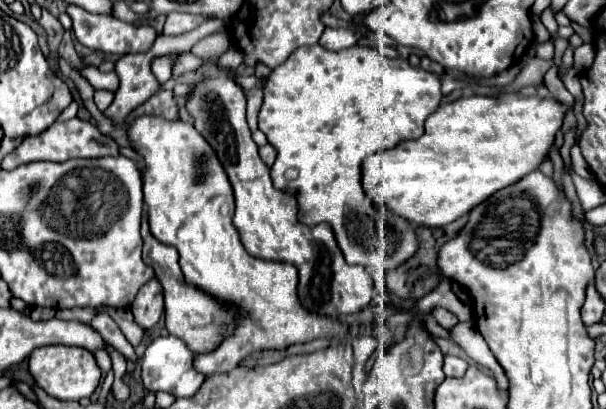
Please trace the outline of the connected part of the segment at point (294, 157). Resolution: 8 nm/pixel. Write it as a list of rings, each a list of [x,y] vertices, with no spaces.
[[[315,44],[315,46],[301,46],[297,48],[281,66],[275,68],[275,74],[269,76],[267,84],[265,84],[265,94],[263,94],[263,104],[261,104],[261,110],[259,110],[259,130],[267,136],[267,140],[275,146],[277,150],[277,160],[271,168],[271,178],[273,178],[273,186],[277,190],[283,190],[283,192],[291,192],[295,194],[297,198],[297,206],[299,206],[299,220],[303,224],[319,224],[319,222],[327,222],[331,228],[333,228],[333,234],[335,234],[335,240],[347,260],[347,264],[357,264],[357,266],[363,266],[363,268],[381,268],[383,272],[389,272],[393,268],[399,268],[403,262],[407,262],[407,258],[411,258],[417,248],[419,248],[419,242],[417,242],[417,226],[409,220],[405,220],[403,216],[395,216],[395,214],[389,214],[385,208],[381,208],[379,204],[373,204],[363,188],[363,182],[361,182],[361,164],[367,156],[371,154],[377,154],[381,150],[389,150],[389,148],[395,148],[399,142],[403,140],[411,140],[411,138],[419,138],[425,128],[425,120],[427,116],[431,116],[437,106],[441,104],[441,78],[437,74],[431,74],[419,66],[411,66],[407,60],[389,60],[385,58],[381,52],[377,52],[375,48],[369,48],[369,46],[351,46],[347,50],[339,50],[339,52],[331,52],[331,50],[325,50],[321,44]]]

